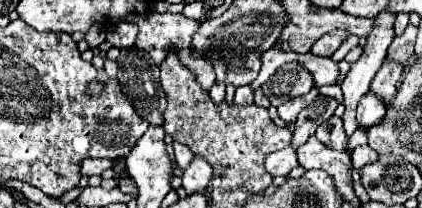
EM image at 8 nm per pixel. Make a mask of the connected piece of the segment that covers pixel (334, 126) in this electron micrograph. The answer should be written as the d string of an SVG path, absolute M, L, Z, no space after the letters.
M332 115L328 121L324 121L316 129L316 137L330 149L346 151L346 147L348 147L348 135L342 131L342 119L336 115Z

